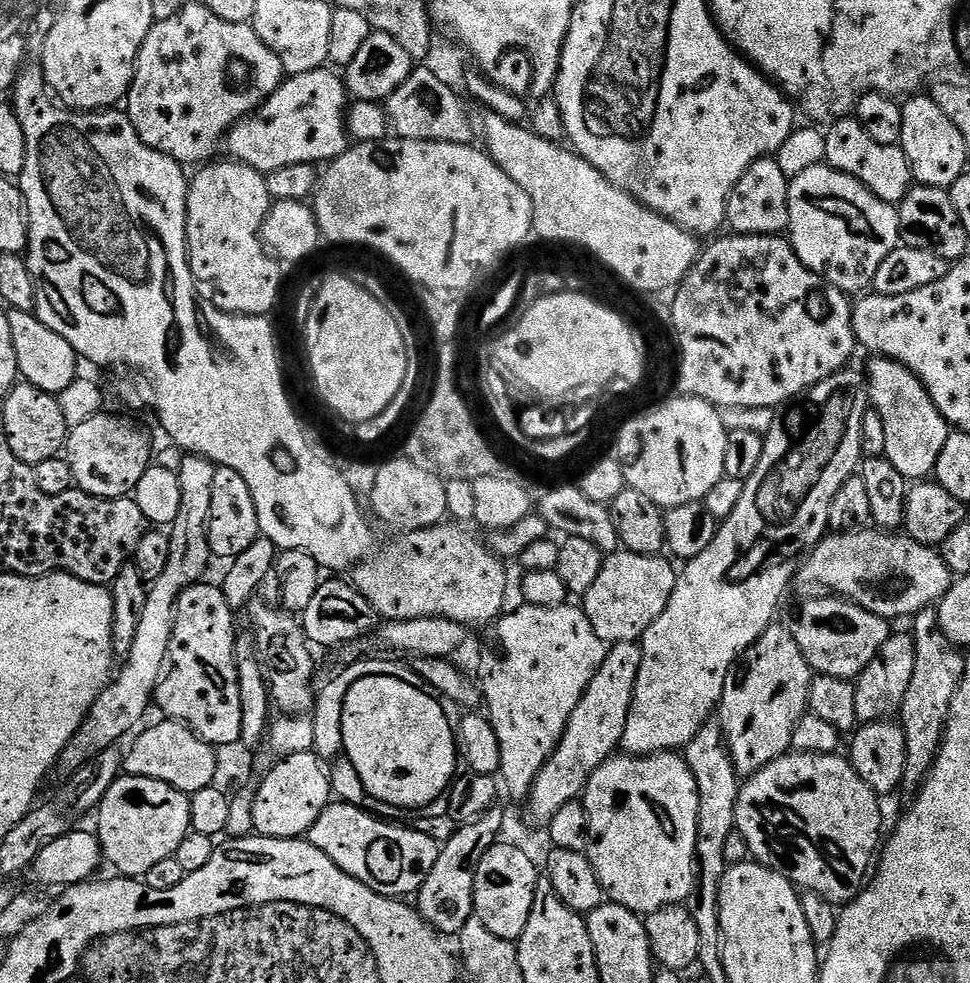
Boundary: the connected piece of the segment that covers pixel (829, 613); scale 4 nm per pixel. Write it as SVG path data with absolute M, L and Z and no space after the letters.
M820 594L817 600L808 600L800 608L800 617L791 625L794 642L806 658L813 673L855 681L866 666L882 650L882 642L890 635L889 621L868 612L862 606L835 594Z

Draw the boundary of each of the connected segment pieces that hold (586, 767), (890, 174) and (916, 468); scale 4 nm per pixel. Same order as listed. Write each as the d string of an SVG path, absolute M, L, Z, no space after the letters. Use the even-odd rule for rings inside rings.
M639 643L613 644L608 648L598 674L594 674L586 694L582 694L578 706L574 706L574 714L570 714L570 722L558 742L556 753L544 763L528 791L528 820L534 827L547 829L562 806L579 801L594 770L598 770L598 766L602 766L602 762L609 760L621 747L642 656Z
M836 118L824 132L826 142L825 161L831 168L842 174L850 174L862 186L866 186L882 202L897 206L906 198L906 194L914 187L910 162L899 144L882 146L882 142L874 142L866 130L855 118Z
M875 357L870 362L869 368L866 368L868 395L885 427L885 459L909 480L925 479L935 471L938 455L951 432L950 425L934 406L924 381L917 378L908 367L884 357Z

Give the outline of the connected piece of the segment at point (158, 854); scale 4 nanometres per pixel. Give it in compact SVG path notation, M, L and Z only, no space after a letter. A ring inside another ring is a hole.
M127 774L121 775L106 790L100 800L100 806L95 813L95 831L101 844L103 859L117 868L119 875L124 878L143 878L149 870L162 858L170 858L176 854L178 846L182 846L182 838L191 829L190 799L185 793L171 788L166 782L154 778L138 778Z

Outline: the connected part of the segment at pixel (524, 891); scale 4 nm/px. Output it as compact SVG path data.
M497 842L478 862L474 878L474 914L497 938L519 941L526 922L530 922L530 906L534 906L538 871L536 864L516 844Z

